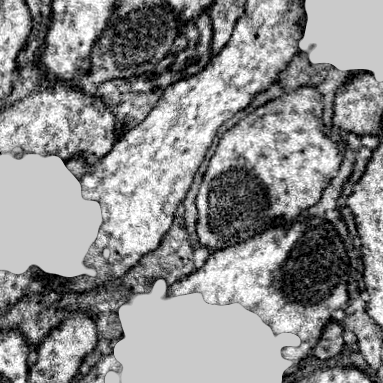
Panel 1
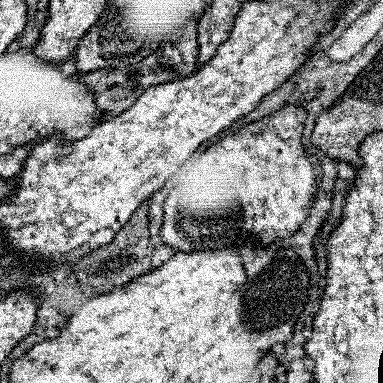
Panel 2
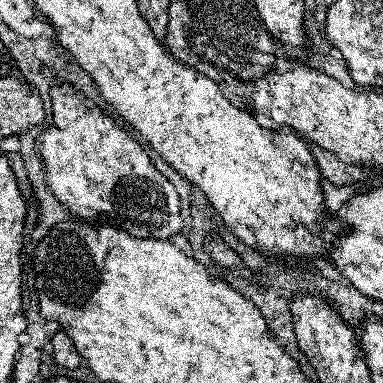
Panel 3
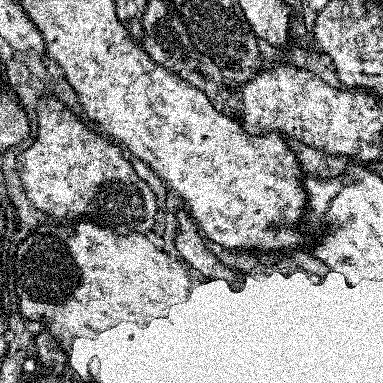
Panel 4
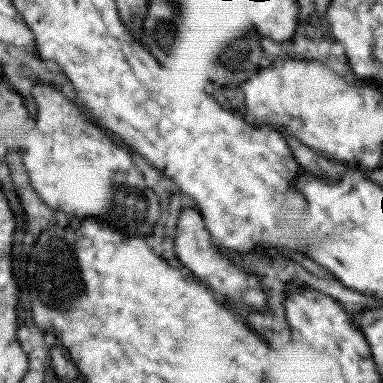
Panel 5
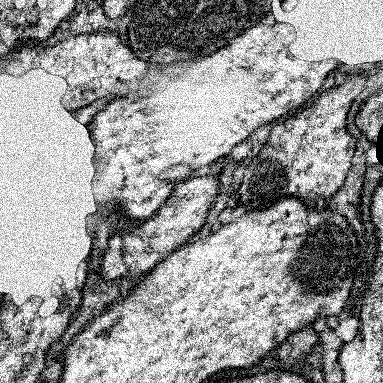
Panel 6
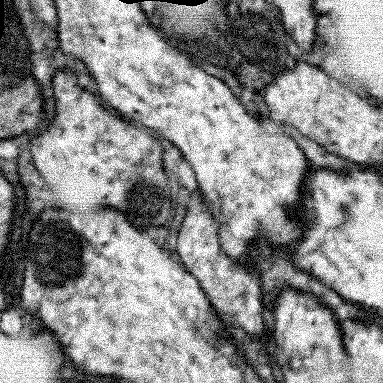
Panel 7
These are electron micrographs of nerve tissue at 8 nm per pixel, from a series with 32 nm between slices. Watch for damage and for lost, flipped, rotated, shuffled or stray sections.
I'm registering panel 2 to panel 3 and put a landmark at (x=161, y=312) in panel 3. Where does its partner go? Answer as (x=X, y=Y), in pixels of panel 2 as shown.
(x=183, y=324)

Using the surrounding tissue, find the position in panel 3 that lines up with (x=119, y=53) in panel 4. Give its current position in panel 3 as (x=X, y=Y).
(x=142, y=45)

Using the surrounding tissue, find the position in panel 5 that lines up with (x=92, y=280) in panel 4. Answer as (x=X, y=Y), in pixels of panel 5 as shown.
(x=97, y=291)

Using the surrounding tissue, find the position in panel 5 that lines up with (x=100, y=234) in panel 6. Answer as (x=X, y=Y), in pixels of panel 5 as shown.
(x=269, y=270)

